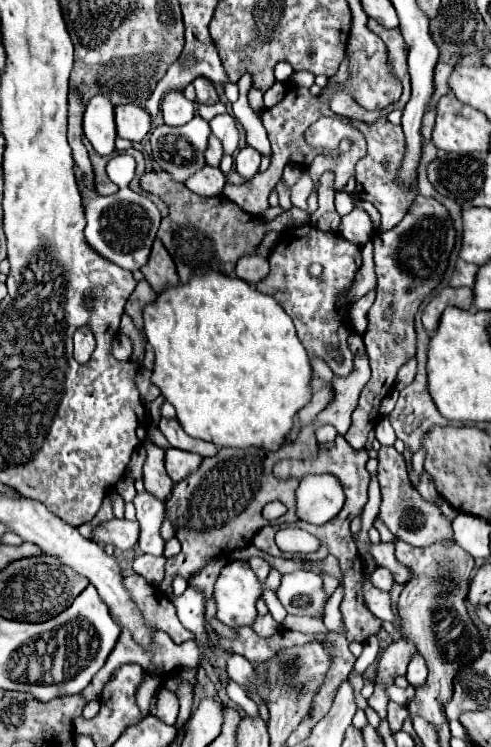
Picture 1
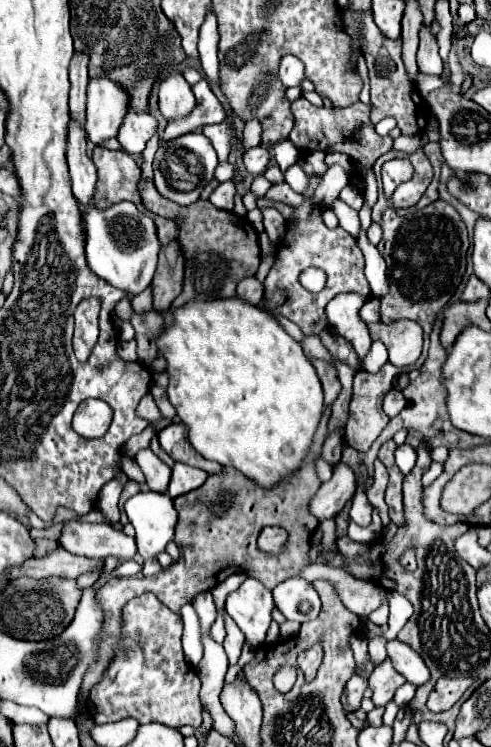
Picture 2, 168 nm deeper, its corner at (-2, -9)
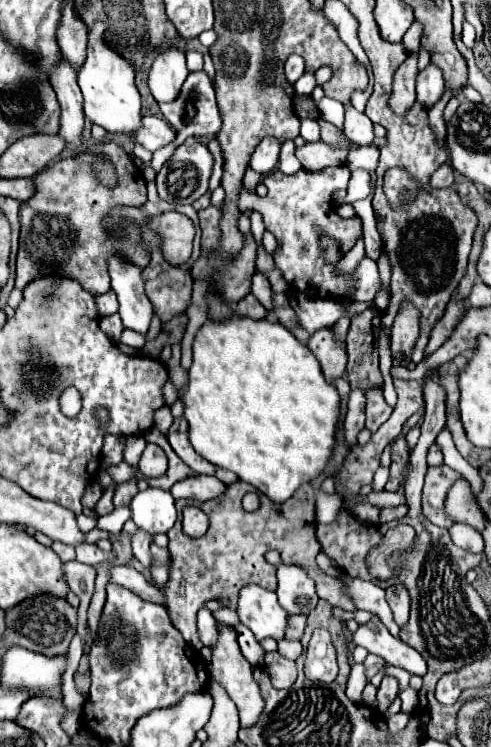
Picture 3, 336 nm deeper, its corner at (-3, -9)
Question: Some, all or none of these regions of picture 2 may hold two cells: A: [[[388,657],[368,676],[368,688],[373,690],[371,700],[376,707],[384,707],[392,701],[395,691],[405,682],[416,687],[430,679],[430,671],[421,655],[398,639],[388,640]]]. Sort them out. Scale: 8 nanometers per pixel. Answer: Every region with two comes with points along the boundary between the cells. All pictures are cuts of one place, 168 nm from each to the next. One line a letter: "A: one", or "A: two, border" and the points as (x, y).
A: two, border (388, 657), (392, 665), (406, 681)

